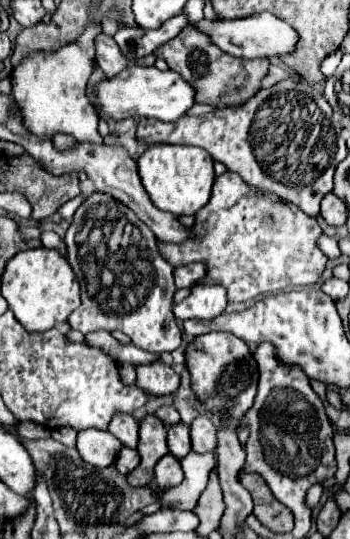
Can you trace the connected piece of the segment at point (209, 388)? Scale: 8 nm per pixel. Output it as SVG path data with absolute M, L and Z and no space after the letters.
M211 331L199 335L187 347L187 369L191 373L191 383L195 395L217 415L233 417L239 421L243 413L253 405L253 397L257 391L257 365L247 347L247 343L233 333Z

